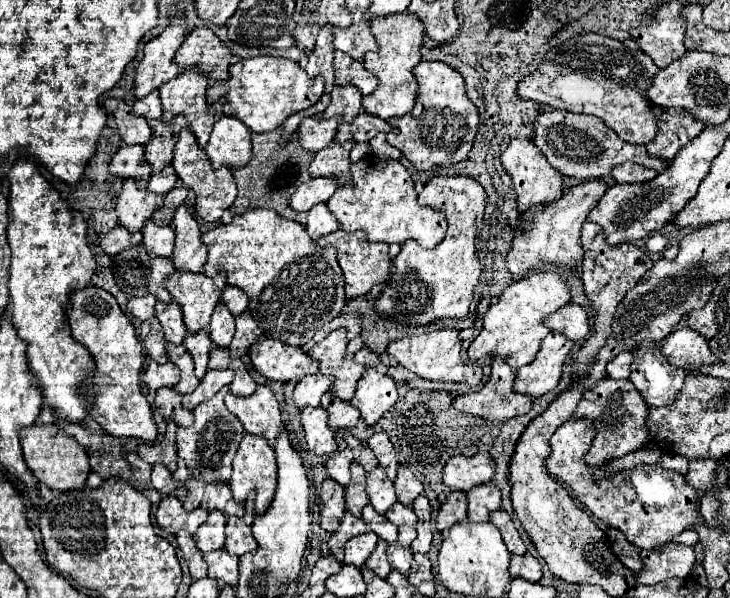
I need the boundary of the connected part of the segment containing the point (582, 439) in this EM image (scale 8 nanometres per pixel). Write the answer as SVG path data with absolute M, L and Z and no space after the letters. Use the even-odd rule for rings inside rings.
M570 418L566 420L550 438L550 446L552 452L546 458L546 468L552 476L556 476L558 480L566 482L572 492L578 496L578 500L602 522L606 522L610 528L618 528L626 534L626 538L636 544L638 548L660 548L666 546L674 536L682 534L684 530L692 528L694 524L704 524L704 518L698 510L698 492L694 492L694 488L690 488L690 484L686 484L686 476L674 472L674 470L666 470L662 466L648 466L648 464L640 464L636 468L630 470L620 470L608 476L608 462L594 466L594 470L586 464L584 456L590 450L592 442L596 438L596 428L592 420L586 418Z

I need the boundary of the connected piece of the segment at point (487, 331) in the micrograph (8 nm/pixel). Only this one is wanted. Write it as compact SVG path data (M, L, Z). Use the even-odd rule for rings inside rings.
M554 270L546 272L534 272L518 282L512 282L496 304L488 308L484 314L484 328L474 338L474 342L468 348L470 360L480 360L482 356L502 356L506 364L520 368L524 364L530 364L540 348L540 342L550 334L548 328L544 328L542 318L556 312L564 304L568 304L572 298L568 282Z

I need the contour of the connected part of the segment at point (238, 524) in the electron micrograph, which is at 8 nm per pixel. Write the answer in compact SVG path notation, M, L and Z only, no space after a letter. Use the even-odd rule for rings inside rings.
M254 494L246 500L246 514L242 518L230 516L226 522L226 550L230 554L242 556L246 552L256 550L256 540L252 536L252 520L254 520Z

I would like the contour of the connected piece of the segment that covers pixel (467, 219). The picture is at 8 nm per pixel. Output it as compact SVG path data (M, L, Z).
M434 176L418 194L422 206L442 208L448 218L448 232L444 240L428 250L416 240L402 244L402 252L394 258L396 272L390 274L388 284L374 304L378 314L394 316L402 324L428 324L436 318L466 318L472 302L472 292L480 278L480 230L484 224L484 210L488 196L482 186L470 176Z

